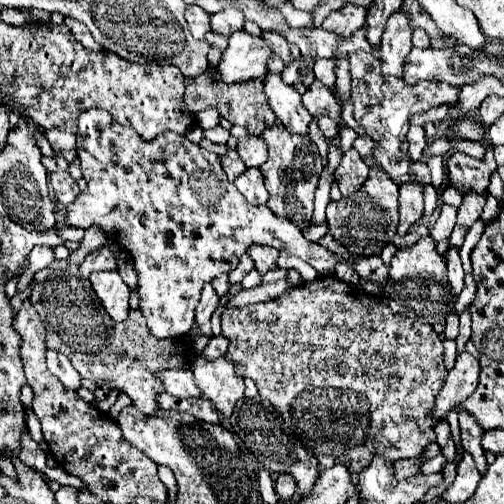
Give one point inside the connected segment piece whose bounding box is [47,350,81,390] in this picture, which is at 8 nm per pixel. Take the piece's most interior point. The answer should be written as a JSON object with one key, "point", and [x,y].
{"point":[58,364]}

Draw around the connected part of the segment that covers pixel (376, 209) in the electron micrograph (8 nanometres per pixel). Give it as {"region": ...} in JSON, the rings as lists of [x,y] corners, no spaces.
{"region":[[[383,172],[379,176],[369,176],[367,182],[349,196],[349,200],[339,200],[327,206],[327,222],[329,232],[339,240],[351,254],[381,254],[387,240],[395,236],[395,228],[399,222],[399,186],[391,182],[391,178]]]}

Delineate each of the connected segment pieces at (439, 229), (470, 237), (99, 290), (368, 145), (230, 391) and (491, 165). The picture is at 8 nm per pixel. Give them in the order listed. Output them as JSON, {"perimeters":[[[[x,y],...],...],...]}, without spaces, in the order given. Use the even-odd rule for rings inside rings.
{"perimeters":[[[[443,206],[441,208],[441,214],[439,218],[435,220],[433,226],[429,226],[429,236],[435,240],[435,242],[441,242],[441,240],[447,240],[453,226],[455,226],[455,218],[457,218],[457,208],[453,206]]],[[[477,220],[477,222],[469,228],[469,232],[467,232],[467,236],[465,236],[465,242],[463,242],[461,250],[459,250],[459,256],[461,256],[461,262],[463,262],[465,274],[471,274],[471,260],[469,260],[469,254],[471,254],[471,250],[475,248],[475,244],[479,242],[483,230],[485,230],[485,222],[483,222],[483,220]]],[[[93,272],[91,284],[95,294],[99,296],[103,308],[111,316],[113,322],[123,322],[129,316],[129,288],[121,280],[119,272]]],[[[359,136],[355,142],[353,142],[353,148],[361,154],[361,156],[367,156],[367,154],[371,154],[371,148],[373,148],[375,144],[373,144],[373,140],[369,138],[369,136]]],[[[197,356],[193,364],[195,386],[225,418],[231,416],[237,400],[243,398],[243,378],[235,376],[233,366],[223,356],[217,360],[205,360]]],[[[487,146],[485,160],[475,160],[463,152],[455,152],[447,158],[449,168],[449,184],[459,192],[485,192],[489,186],[489,176],[497,170],[493,150]]]]}

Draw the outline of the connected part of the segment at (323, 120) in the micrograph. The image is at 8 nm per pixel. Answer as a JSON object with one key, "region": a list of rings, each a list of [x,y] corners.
{"region":[[[327,116],[317,118],[317,126],[321,128],[321,132],[323,132],[327,138],[335,138],[335,136],[337,136],[337,132],[339,132],[337,122],[335,122],[335,120],[331,120],[331,118]]]}

